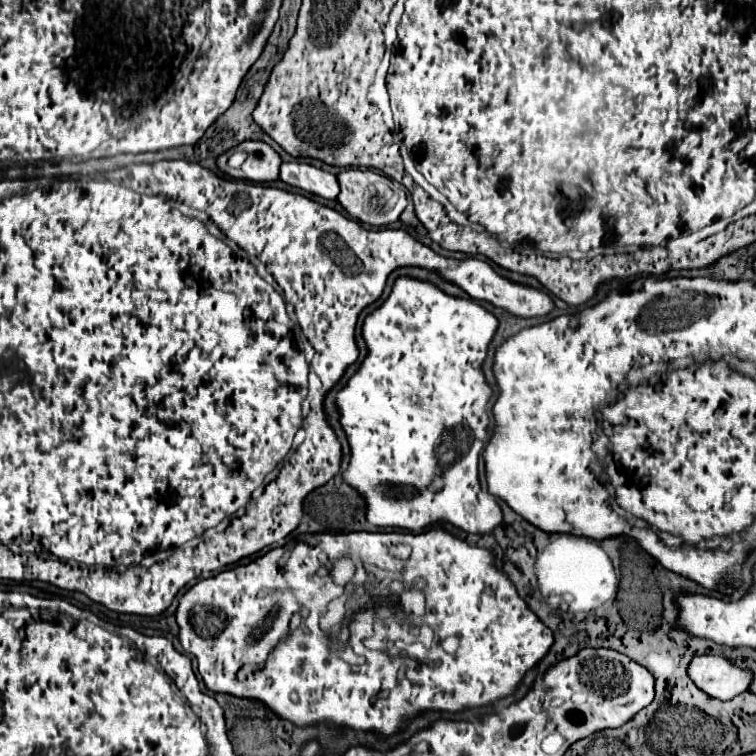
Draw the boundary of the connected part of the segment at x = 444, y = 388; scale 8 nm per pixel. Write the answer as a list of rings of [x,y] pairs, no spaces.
[[[397,278],[397,284],[391,292],[391,296],[383,302],[379,310],[369,314],[363,324],[363,338],[369,348],[369,356],[361,364],[359,372],[349,380],[349,384],[337,394],[337,406],[341,412],[341,426],[349,438],[351,446],[351,462],[347,470],[343,472],[343,478],[347,484],[351,484],[355,490],[359,490],[367,498],[367,520],[373,526],[379,528],[405,528],[405,530],[421,530],[425,526],[433,526],[437,522],[451,522],[453,526],[471,532],[471,534],[485,534],[491,532],[497,524],[501,524],[503,514],[497,504],[497,498],[483,492],[479,484],[479,472],[477,472],[477,462],[479,454],[485,448],[487,442],[487,424],[489,416],[485,412],[485,402],[491,396],[491,388],[485,382],[485,376],[481,372],[481,364],[487,356],[487,346],[497,330],[497,318],[487,312],[483,306],[479,306],[473,300],[465,298],[453,298],[443,294],[439,288],[435,288],[429,282],[419,282],[419,280],[409,280],[409,278]]]

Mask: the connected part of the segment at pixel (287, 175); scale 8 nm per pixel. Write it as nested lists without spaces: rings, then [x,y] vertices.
[[[287,162],[281,164],[281,180],[289,186],[301,188],[309,194],[337,200],[339,196],[339,182],[335,174],[329,174],[325,170],[319,170],[305,162]]]

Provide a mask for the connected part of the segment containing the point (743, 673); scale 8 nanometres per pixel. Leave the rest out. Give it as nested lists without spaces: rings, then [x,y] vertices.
[[[697,656],[689,664],[689,676],[697,688],[719,700],[731,700],[749,690],[753,672],[739,668],[723,656]]]

